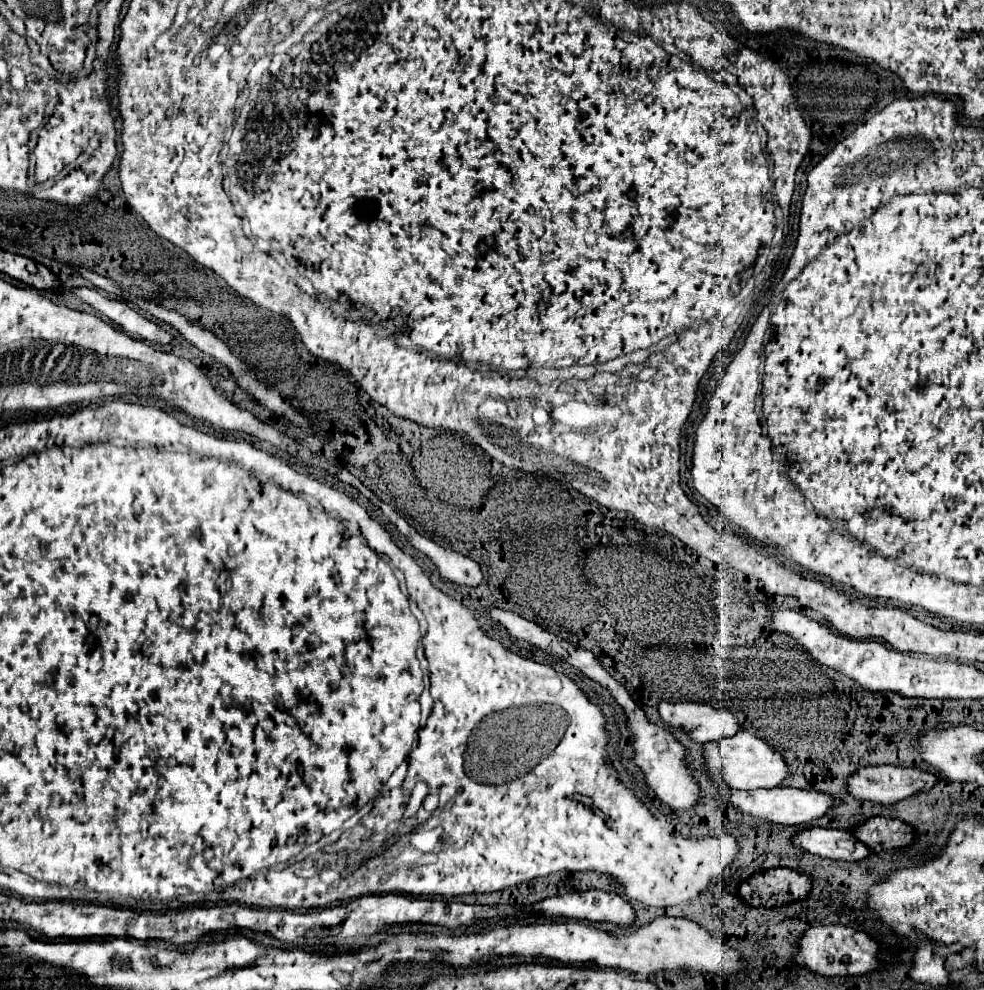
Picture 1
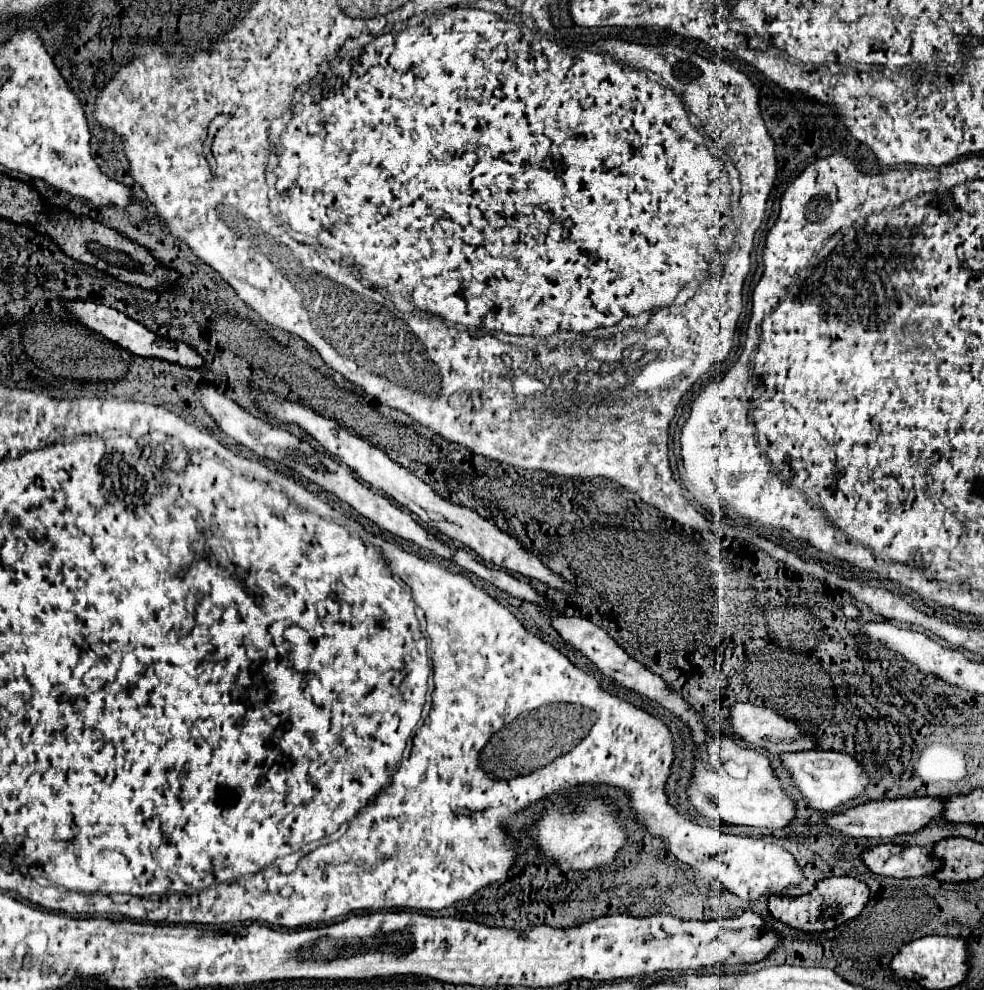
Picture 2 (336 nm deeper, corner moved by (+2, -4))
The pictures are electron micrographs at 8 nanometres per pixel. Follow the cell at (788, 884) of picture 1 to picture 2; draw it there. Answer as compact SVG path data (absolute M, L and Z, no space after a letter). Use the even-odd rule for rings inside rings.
M829 877L817 883L817 889L801 897L769 897L769 911L777 921L783 921L801 931L829 931L837 925L855 919L869 901L869 887L853 877Z

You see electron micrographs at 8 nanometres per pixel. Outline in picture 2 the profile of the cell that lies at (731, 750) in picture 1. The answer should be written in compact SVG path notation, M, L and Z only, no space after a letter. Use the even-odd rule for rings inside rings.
M805 751L805 753L783 753L779 757L783 765L789 769L795 787L805 795L807 803L813 809L833 811L839 805L861 797L869 787L869 773L851 755L837 751Z

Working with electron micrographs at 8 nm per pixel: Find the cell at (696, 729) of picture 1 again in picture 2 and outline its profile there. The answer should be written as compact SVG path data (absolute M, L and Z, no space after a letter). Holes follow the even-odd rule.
M737 703L729 707L729 723L733 731L747 743L759 749L767 749L767 753L785 753L785 751L807 751L815 749L819 741L815 737L809 737L801 731L801 727L779 713L767 709L767 707L755 707L751 703Z

